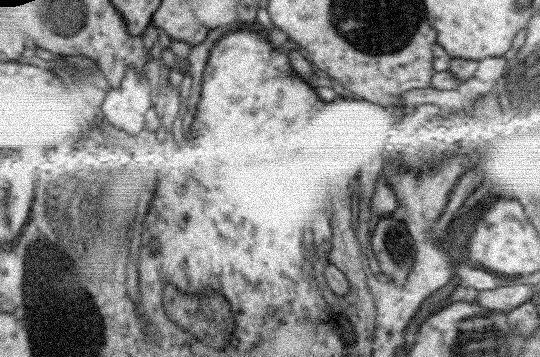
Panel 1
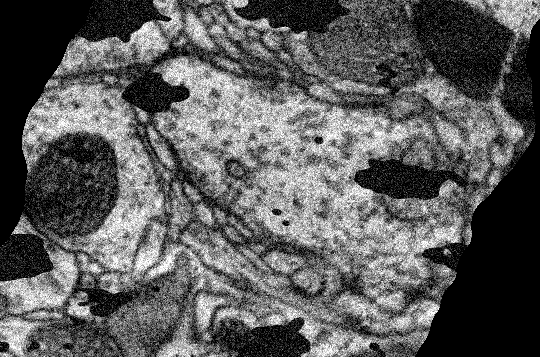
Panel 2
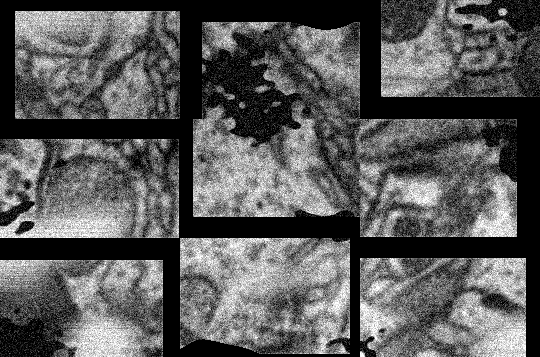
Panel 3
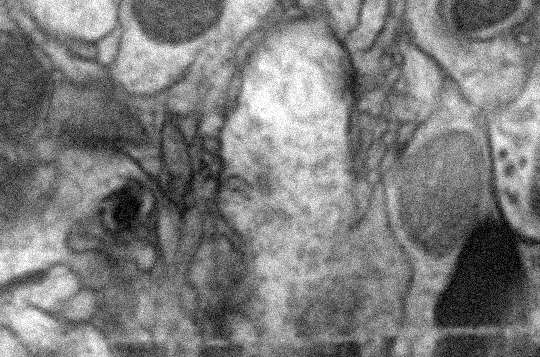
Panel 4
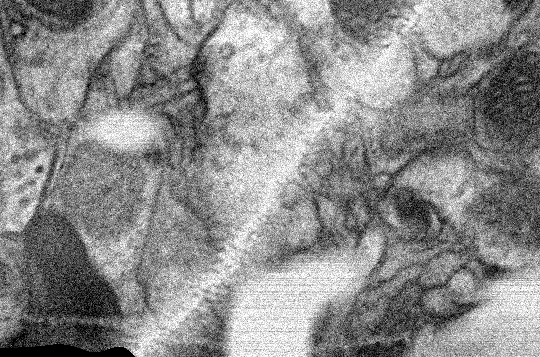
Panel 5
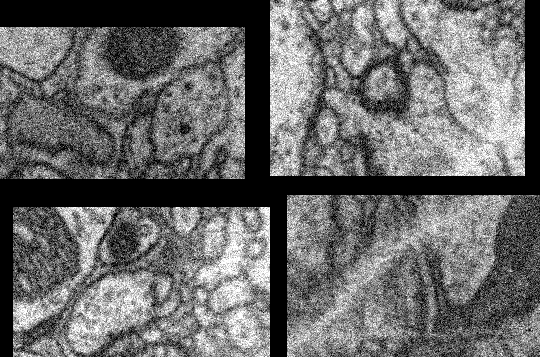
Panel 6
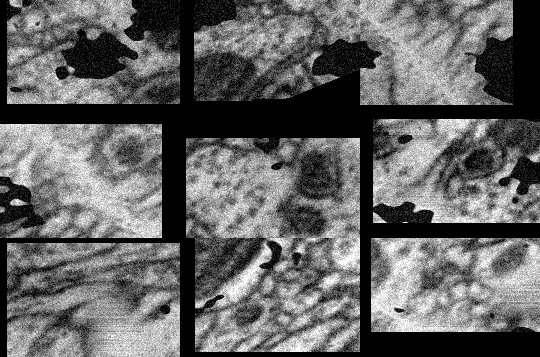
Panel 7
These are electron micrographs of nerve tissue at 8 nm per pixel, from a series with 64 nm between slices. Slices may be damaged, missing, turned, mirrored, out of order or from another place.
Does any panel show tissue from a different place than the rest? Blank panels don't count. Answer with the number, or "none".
7

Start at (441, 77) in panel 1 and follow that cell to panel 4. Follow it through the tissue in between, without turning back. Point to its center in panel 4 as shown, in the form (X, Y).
(75, 69)

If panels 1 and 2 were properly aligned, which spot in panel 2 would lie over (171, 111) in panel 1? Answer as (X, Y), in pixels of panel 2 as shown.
(246, 48)

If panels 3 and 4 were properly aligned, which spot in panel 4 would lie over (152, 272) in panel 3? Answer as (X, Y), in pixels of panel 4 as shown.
(360, 256)

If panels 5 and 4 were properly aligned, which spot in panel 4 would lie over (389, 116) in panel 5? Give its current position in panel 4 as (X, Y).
(136, 100)

